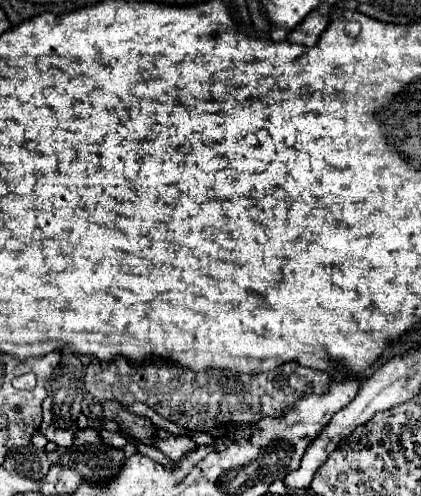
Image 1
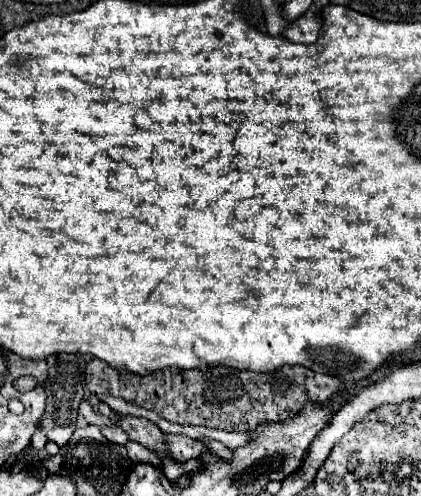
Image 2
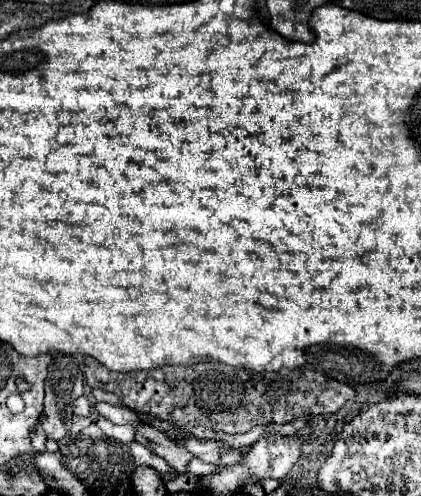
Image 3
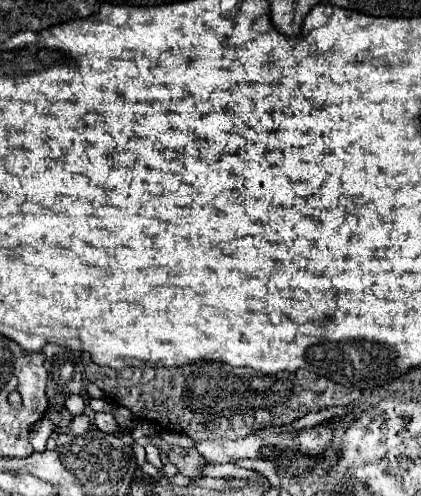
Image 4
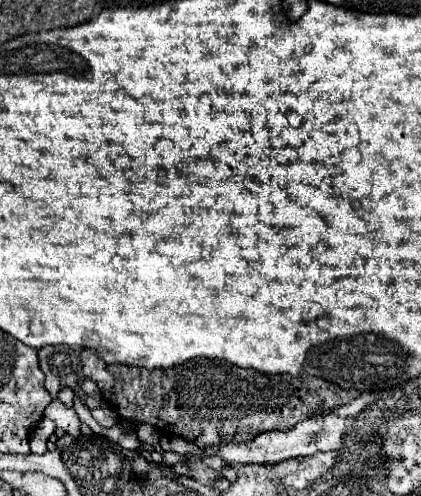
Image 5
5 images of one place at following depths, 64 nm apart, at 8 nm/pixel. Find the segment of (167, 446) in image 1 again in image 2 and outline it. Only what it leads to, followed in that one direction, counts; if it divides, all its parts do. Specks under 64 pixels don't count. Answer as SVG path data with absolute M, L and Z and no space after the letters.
M166 436L166 446L170 456L176 462L188 462L194 458L200 458L204 454L204 450L208 450L208 446L204 446L204 442L188 438L188 436Z

